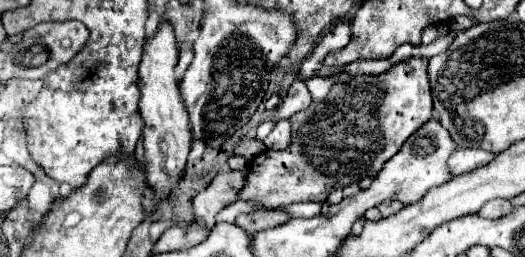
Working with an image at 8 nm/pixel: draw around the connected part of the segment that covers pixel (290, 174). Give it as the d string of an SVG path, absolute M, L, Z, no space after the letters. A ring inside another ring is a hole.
M410 56L394 64L378 76L352 76L348 82L336 82L322 102L312 102L310 108L294 114L292 142L286 150L264 150L248 168L248 184L240 192L240 200L260 200L266 208L280 208L294 202L324 202L334 186L348 186L360 180L360 172L378 174L382 166L402 148L404 140L432 118L432 94L428 84L428 58ZM320 164L344 164L344 174L328 174Z

